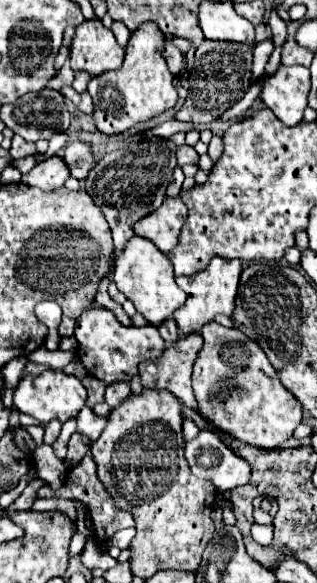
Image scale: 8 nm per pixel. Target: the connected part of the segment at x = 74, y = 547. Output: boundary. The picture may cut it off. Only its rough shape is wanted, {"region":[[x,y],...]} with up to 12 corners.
{"region":[[76,521],[70,548],[70,558],[81,553],[86,538],[77,530]]}

